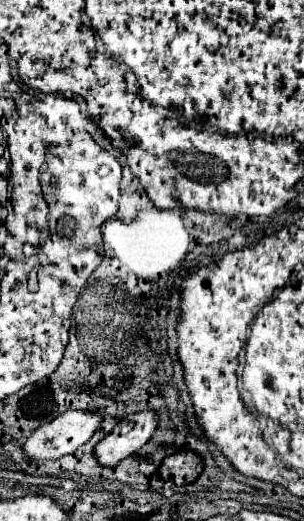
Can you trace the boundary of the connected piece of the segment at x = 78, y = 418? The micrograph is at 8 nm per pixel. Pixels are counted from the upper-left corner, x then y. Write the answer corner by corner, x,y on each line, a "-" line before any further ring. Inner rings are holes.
68,409
40,425
24,443
28,459
58,459
84,445
104,421
98,409

